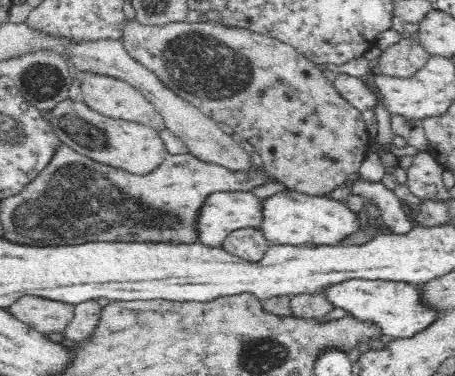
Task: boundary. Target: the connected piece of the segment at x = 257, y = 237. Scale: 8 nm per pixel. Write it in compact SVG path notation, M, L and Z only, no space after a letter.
M243 228L231 232L221 247L241 259L258 262L263 259L269 241L260 228Z

